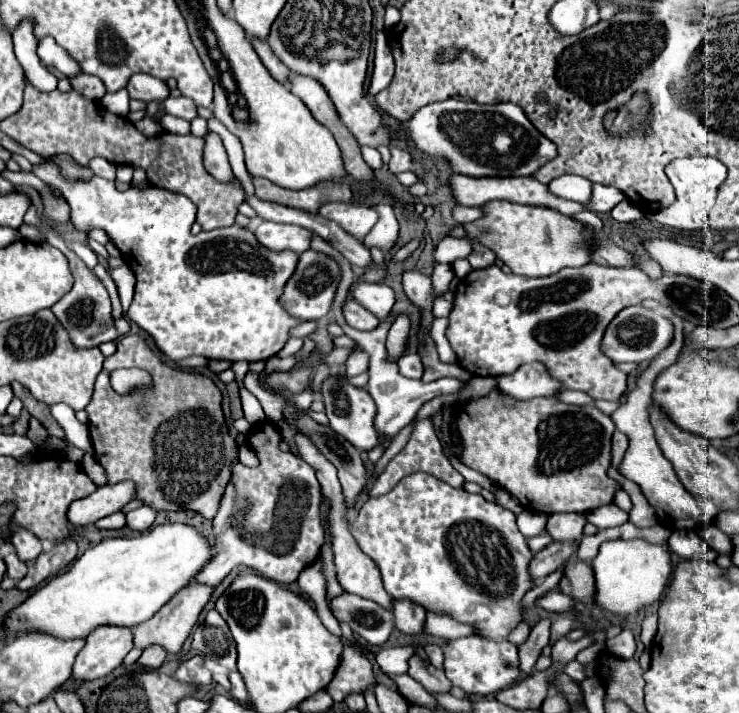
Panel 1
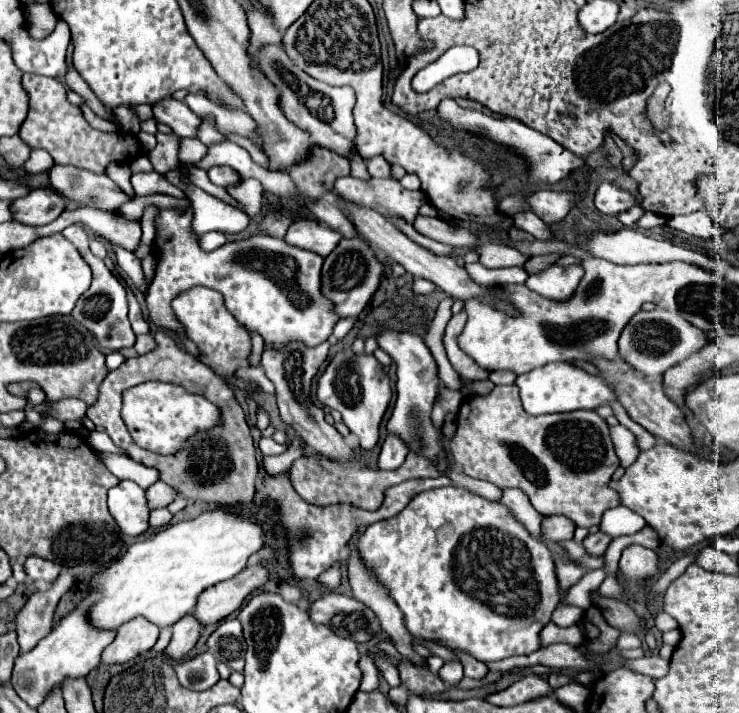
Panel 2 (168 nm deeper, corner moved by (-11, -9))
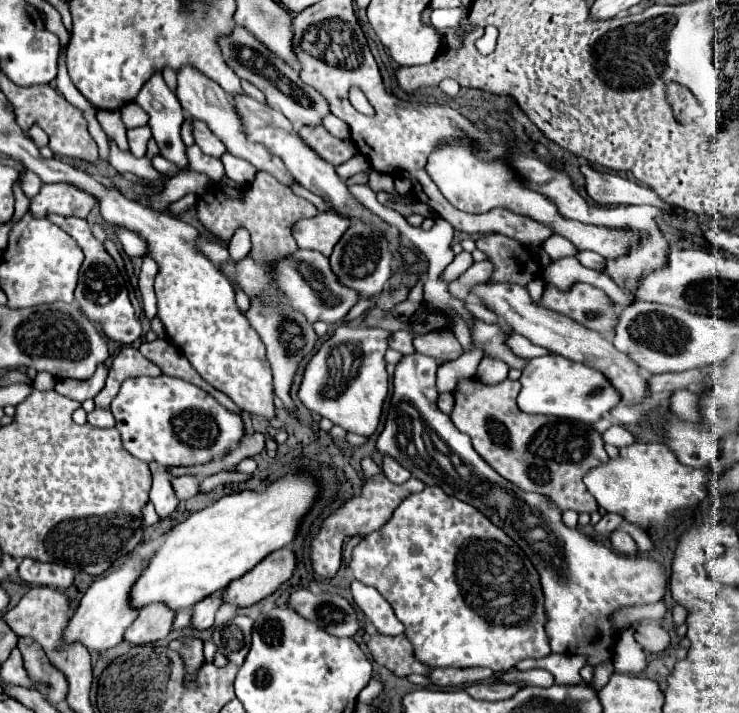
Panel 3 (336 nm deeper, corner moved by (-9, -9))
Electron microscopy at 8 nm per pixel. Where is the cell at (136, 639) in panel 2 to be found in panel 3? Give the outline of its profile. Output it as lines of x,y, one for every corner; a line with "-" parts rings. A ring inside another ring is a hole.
146,605
140,609
136,621
126,629
124,639
134,645
160,641
172,631
174,615
176,613
168,605

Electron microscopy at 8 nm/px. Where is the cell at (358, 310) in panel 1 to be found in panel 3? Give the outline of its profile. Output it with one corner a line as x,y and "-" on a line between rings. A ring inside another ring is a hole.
420,353
402,357
396,365
392,405
376,449
382,455
394,457
424,485
436,485
480,509
530,557
544,591
546,633
552,653
584,655
592,667
610,661
616,647
616,635
610,623
612,613
622,607
662,601
668,591
664,565
648,555
616,555
602,541
566,527
562,523
562,511
546,495
522,491
498,475
474,451
470,437
460,433
450,421
450,415
438,409
436,369
438,363
432,357

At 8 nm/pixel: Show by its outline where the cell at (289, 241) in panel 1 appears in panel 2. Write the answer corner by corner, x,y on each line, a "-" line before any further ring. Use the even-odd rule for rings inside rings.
296,219
284,235
284,241
288,241
288,245
296,245
300,249
318,253
320,257
332,253
340,239
340,233
326,225
320,225
316,219

